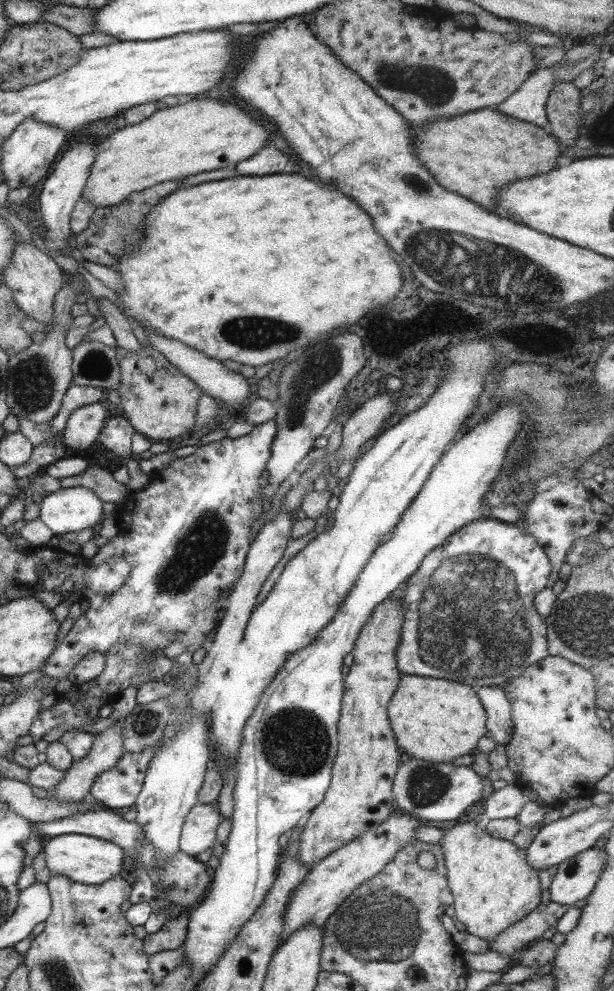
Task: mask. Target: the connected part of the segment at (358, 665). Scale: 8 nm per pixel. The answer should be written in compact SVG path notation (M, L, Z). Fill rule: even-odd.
M402 588L392 591L370 615L370 620L362 627L354 648L351 650L354 660L344 679L344 694L341 702L341 715L337 724L339 746L337 758L331 775L331 784L323 802L312 810L312 814L303 828L299 842L298 858L305 865L313 866L326 858L341 846L346 846L353 838L367 830L386 822L390 812L396 810L393 801L392 786L404 756L397 746L395 732L392 730L387 706L400 682L397 665L397 648L401 639L403 625Z

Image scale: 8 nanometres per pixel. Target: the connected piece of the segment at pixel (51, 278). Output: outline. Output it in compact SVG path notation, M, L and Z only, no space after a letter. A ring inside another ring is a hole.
M22 243L14 249L12 261L2 271L2 285L12 290L17 306L30 315L32 319L48 325L48 331L54 327L55 297L66 282L64 271L49 255L37 249L34 245Z

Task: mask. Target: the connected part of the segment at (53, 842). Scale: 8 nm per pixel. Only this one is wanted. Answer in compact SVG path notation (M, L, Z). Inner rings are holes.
M63 834L55 836L43 844L46 851L46 862L51 876L60 874L66 876L70 881L89 885L100 885L116 876L120 875L124 868L124 851L117 844L84 836L83 834Z

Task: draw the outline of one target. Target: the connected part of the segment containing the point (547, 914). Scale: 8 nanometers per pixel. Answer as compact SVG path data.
M552 901L548 904L540 903L528 916L501 932L490 942L491 950L512 955L519 948L525 949L540 940L548 928L556 927L558 920L568 912L569 907Z

